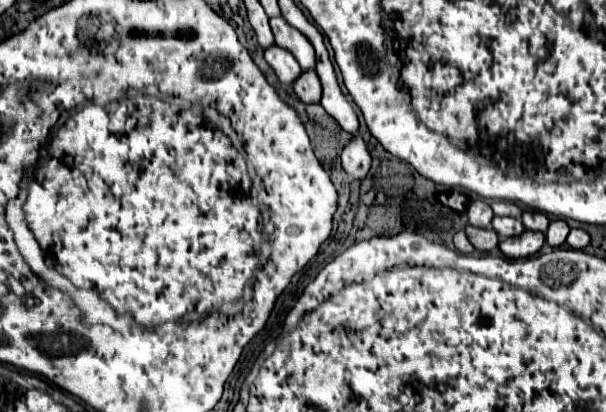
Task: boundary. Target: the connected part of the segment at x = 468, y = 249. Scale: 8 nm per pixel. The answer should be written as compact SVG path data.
M463 230L455 234L455 238L453 238L453 242L455 242L455 248L457 248L459 252L463 252L463 254L471 254L471 252L475 250L475 248L471 246L471 242L467 240L467 236L465 236L465 232L463 232Z

